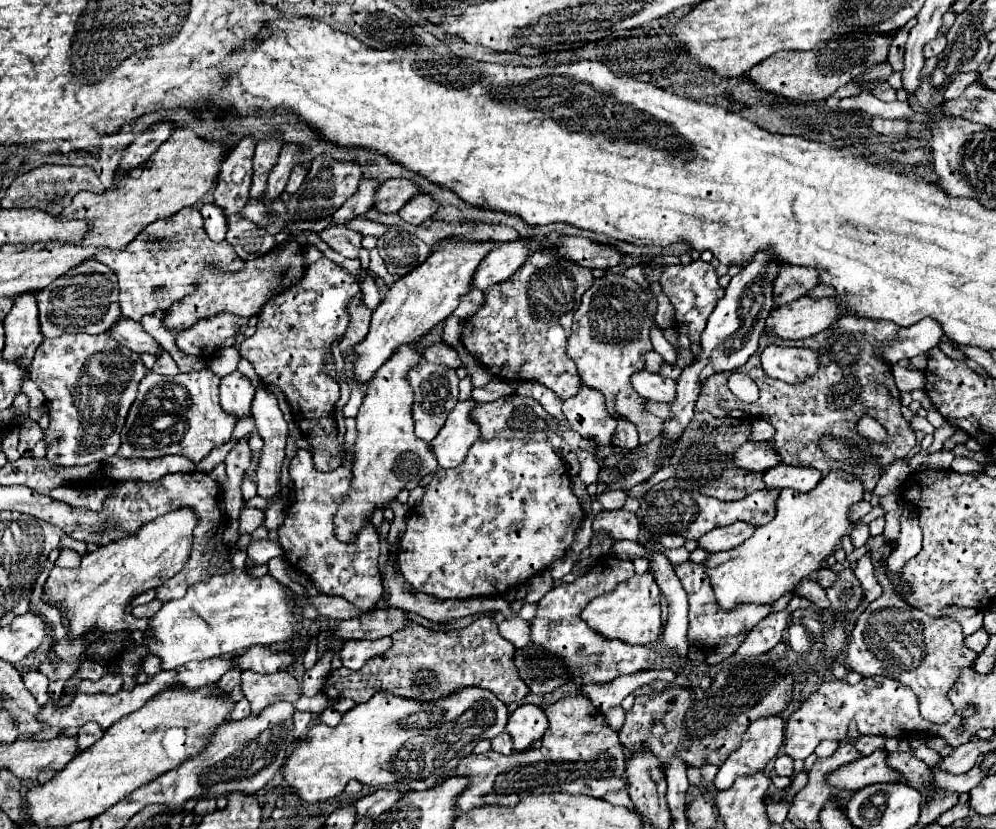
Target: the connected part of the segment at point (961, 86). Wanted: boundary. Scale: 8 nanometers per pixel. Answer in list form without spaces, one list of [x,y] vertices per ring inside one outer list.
[[[971,71],[971,73],[959,73],[959,75],[951,81],[949,89],[945,91],[945,99],[957,99],[957,97],[965,91],[965,87],[977,79],[977,75],[979,75],[977,71]]]

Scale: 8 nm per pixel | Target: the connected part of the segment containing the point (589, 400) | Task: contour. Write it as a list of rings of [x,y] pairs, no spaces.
[[[583,385],[583,389],[575,397],[563,403],[563,417],[567,419],[571,431],[579,433],[581,437],[593,437],[599,443],[599,459],[613,455],[611,437],[617,421],[609,417],[601,393]]]

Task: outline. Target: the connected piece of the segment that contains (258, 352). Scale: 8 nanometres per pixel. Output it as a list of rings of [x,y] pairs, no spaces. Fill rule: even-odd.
[[[321,257],[313,265],[305,267],[305,279],[301,279],[301,283],[297,283],[297,287],[293,287],[293,291],[275,295],[275,299],[269,299],[269,303],[265,303],[265,307],[257,315],[255,335],[245,339],[239,345],[241,357],[253,365],[259,379],[265,383],[279,385],[283,389],[283,393],[287,395],[295,425],[309,439],[309,445],[313,449],[311,451],[313,463],[315,463],[315,469],[319,469],[319,471],[333,471],[341,465],[339,455],[343,453],[343,447],[341,447],[343,443],[337,441],[339,429],[335,425],[335,403],[339,401],[339,385],[337,385],[337,381],[327,377],[321,369],[323,369],[323,357],[331,349],[331,343],[337,337],[345,335],[345,331],[347,331],[347,325],[349,325],[347,303],[357,293],[361,293],[361,289],[359,289],[359,283],[355,281],[355,277],[347,275],[339,265],[335,265],[327,257]]]

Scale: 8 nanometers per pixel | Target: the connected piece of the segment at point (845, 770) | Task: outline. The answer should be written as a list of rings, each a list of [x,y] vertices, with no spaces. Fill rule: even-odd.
[[[884,746],[877,749],[875,753],[871,753],[869,757],[863,757],[855,763],[841,767],[833,775],[829,775],[829,781],[835,787],[855,789],[855,791],[865,785],[873,785],[873,783],[889,783],[891,779],[905,781],[903,775],[899,775],[897,771],[891,771],[891,767],[881,759],[881,755],[886,755]]]

